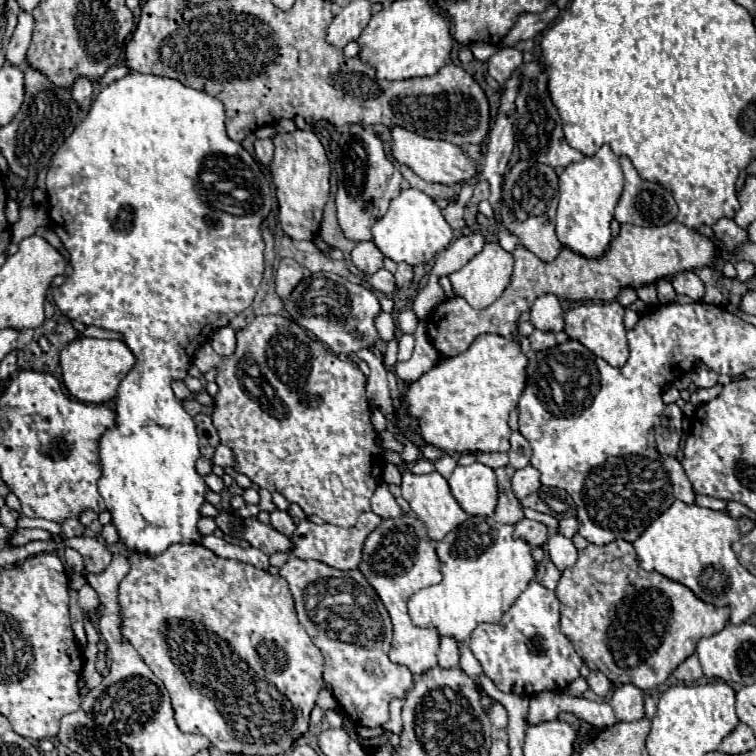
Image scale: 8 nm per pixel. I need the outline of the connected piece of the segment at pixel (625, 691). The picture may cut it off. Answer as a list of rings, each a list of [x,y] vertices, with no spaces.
[[[623,685],[615,689],[609,705],[613,707],[613,713],[617,721],[633,723],[645,717],[645,707],[643,707],[643,691],[637,689],[635,685]]]

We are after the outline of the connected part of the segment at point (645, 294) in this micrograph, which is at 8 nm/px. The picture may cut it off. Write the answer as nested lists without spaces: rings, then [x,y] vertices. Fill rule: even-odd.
[[[651,283],[651,285],[645,285],[645,287],[639,287],[639,289],[637,289],[637,295],[639,295],[639,299],[641,299],[643,303],[647,303],[647,305],[651,305],[651,307],[655,307],[655,305],[657,305],[655,283]]]

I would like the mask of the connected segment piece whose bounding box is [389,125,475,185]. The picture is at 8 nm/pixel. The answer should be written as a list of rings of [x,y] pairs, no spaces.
[[[391,127],[391,155],[401,163],[413,169],[421,179],[431,183],[443,183],[443,185],[457,185],[461,181],[469,181],[475,177],[475,165],[469,157],[463,155],[463,151],[457,145],[451,145],[449,141],[437,141],[427,139],[417,133],[411,133],[403,127]]]

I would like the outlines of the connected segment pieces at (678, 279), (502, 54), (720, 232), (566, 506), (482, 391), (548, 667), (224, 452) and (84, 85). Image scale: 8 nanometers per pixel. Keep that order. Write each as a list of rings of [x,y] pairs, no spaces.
[[[683,271],[683,273],[677,273],[673,279],[673,289],[681,295],[689,295],[693,301],[701,301],[703,299],[703,281],[693,273],[693,271]]]
[[[515,47],[499,49],[495,55],[489,57],[489,61],[487,61],[487,73],[499,85],[503,85],[509,79],[511,71],[517,69],[521,63],[523,63],[523,53],[519,49],[515,49]]]
[[[719,219],[713,225],[713,233],[715,233],[715,239],[721,241],[729,253],[735,253],[743,243],[749,241],[747,231],[737,227],[733,219]]]
[[[541,487],[531,497],[525,497],[521,503],[523,503],[523,507],[553,515],[555,519],[565,519],[565,517],[575,517],[577,515],[575,503],[565,489]]]
[[[483,335],[483,337],[479,337],[467,351],[463,351],[463,353],[459,353],[459,355],[455,355],[455,357],[447,357],[447,359],[437,361],[437,365],[435,365],[431,371],[423,373],[421,379],[417,379],[415,383],[411,383],[411,385],[407,387],[407,393],[405,393],[405,401],[407,401],[407,405],[409,405],[409,407],[407,407],[407,413],[419,421],[419,433],[421,433],[421,437],[423,437],[427,443],[435,445],[437,449],[441,449],[441,451],[445,451],[445,453],[465,453],[465,451],[469,451],[469,453],[477,453],[477,451],[483,451],[483,453],[485,453],[485,451],[509,451],[511,429],[509,429],[509,425],[507,425],[507,419],[509,419],[511,409],[517,407],[519,395],[521,395],[521,391],[523,391],[523,387],[525,387],[525,367],[527,367],[527,357],[521,353],[519,343],[507,341],[507,339],[503,339],[501,335]]]
[[[537,581],[517,597],[499,623],[479,625],[469,639],[469,649],[479,659],[483,673],[505,693],[535,695],[541,691],[561,693],[579,677],[583,659],[575,653],[573,643],[559,629],[559,599]]]
[[[219,445],[219,447],[215,449],[213,463],[215,463],[215,465],[221,465],[221,467],[233,467],[235,461],[233,461],[233,453],[231,453],[231,449],[225,447],[225,445]]]
[[[77,77],[73,87],[71,87],[71,95],[75,97],[79,107],[89,107],[91,99],[93,99],[93,85],[87,77]]]

